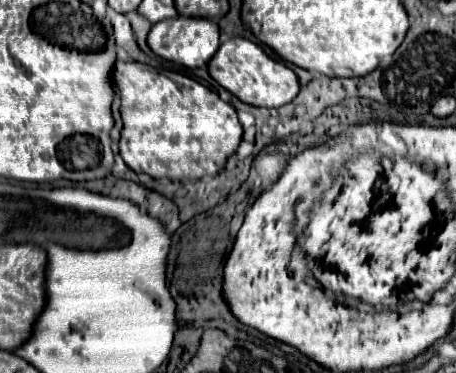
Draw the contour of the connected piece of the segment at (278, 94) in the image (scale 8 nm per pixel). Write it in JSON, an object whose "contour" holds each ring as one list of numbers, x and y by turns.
{"contour":[[233,37,219,47,219,53,209,61,209,73,221,87,231,91,243,103,255,107,281,107,291,103,301,91,299,77,293,69,271,59,259,45,243,37]]}

